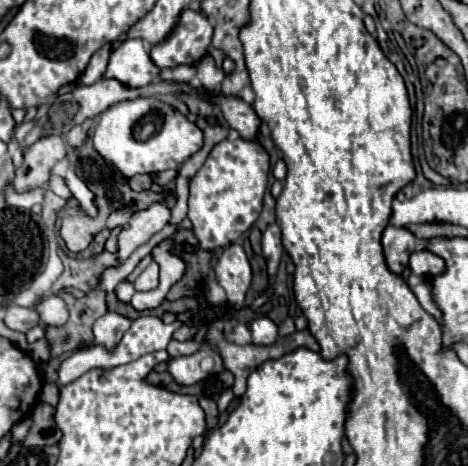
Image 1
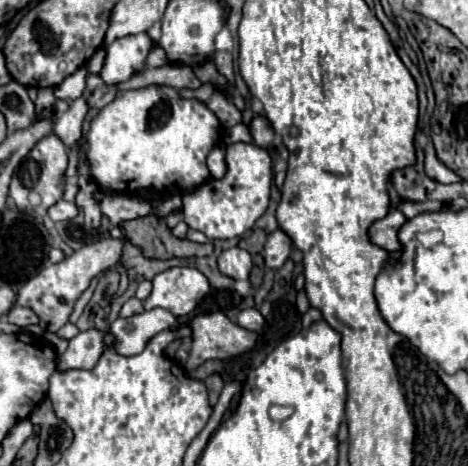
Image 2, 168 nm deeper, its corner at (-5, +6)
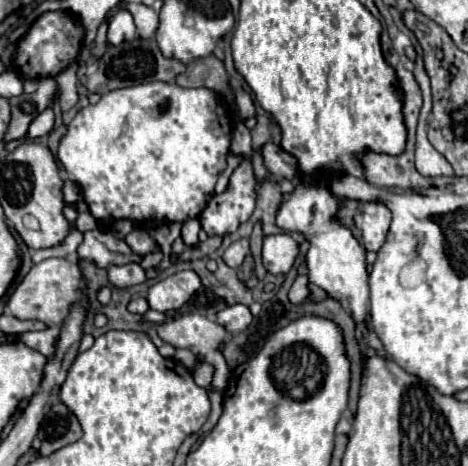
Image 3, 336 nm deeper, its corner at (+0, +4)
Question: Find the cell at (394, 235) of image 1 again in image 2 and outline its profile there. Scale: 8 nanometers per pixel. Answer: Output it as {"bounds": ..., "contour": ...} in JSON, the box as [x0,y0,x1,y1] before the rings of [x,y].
{"bounds":[368,208,406,252],"contour":[[[392,208],[382,220],[376,220],[368,228],[370,242],[388,252],[396,252],[398,250],[398,226],[402,226],[402,222],[406,222],[406,216],[400,210]]]}

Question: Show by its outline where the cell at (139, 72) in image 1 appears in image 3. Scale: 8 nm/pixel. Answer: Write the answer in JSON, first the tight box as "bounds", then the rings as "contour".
{"bounds":[107,10,135,44],"contour":[[[119,10],[113,16],[113,20],[109,22],[107,40],[109,40],[109,44],[123,44],[125,40],[135,40],[133,16],[127,10]]]}

